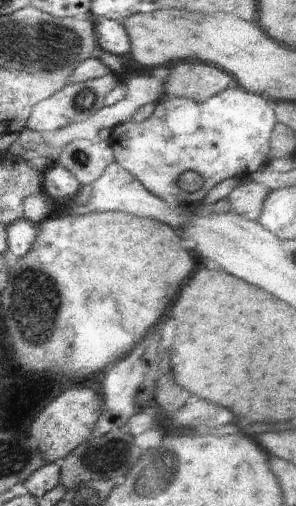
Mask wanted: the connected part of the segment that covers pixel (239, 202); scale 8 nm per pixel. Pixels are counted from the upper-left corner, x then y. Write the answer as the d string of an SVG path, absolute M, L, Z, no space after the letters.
M246 182L228 194L228 202L234 212L246 216L248 220L258 220L262 214L262 198L266 200L268 188L258 182Z

